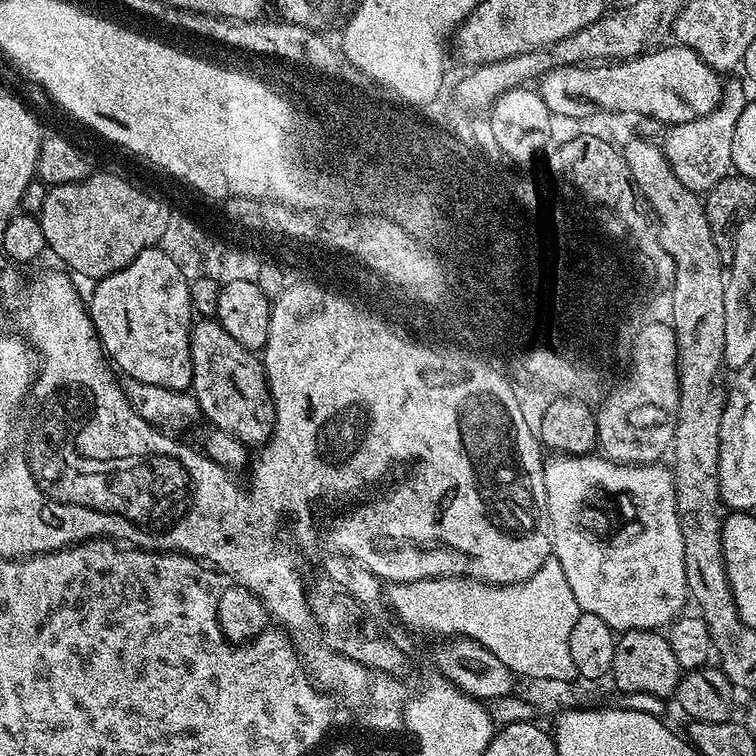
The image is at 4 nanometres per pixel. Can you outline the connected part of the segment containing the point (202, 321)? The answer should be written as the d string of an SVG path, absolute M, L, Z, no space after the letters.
M200 318L192 325L192 333L190 334L190 362L192 363L192 387L190 389L191 395L196 397L198 406L205 421L209 420L213 429L220 429L226 434L232 435L247 446L263 446L272 439L272 431L276 428L276 407L272 401L272 391L268 389L268 378L264 370L263 359L253 349L242 346L242 342L235 340L232 335L224 329L220 321L215 318Z

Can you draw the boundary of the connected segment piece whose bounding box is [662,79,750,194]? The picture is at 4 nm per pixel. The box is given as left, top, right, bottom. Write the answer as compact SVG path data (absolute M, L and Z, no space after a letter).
M740 80L724 84L720 105L710 110L710 114L694 118L694 122L673 124L665 131L668 133L662 139L664 157L670 162L674 174L678 174L678 182L692 192L706 194L721 178L733 171L734 126L738 126L738 118L742 118L742 110L746 110L750 99L750 93L744 89L745 81Z

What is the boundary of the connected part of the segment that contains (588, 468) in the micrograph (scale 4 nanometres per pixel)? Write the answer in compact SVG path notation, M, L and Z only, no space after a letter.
M552 454L544 461L552 556L562 566L580 611L598 614L617 633L634 628L663 629L685 611L684 603L690 600L676 491L671 471L662 465L619 464L603 454Z

